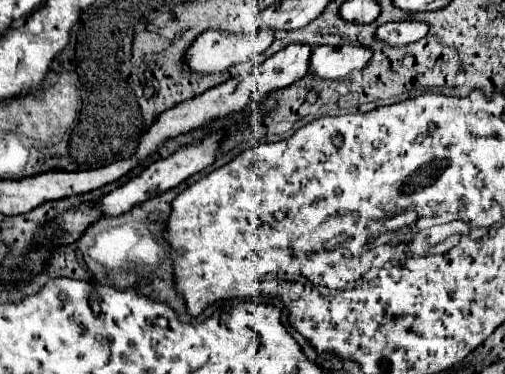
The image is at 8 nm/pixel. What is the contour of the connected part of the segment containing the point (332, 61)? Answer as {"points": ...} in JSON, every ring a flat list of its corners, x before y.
{"points":[[348,44,342,48,332,48,332,46,318,46,312,52,310,58,310,70,312,74,324,78,324,80,342,80,348,78,354,70,362,70,372,52,364,46,358,44]]}

